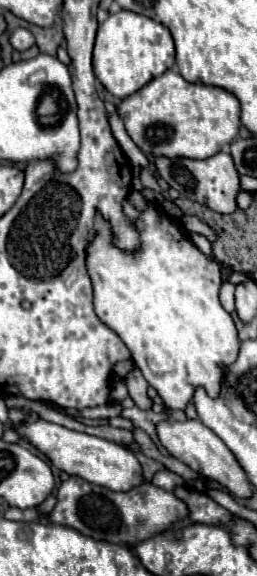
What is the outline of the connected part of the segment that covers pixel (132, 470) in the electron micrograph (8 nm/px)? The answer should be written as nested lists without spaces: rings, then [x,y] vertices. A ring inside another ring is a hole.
[[[38,419],[36,423],[20,423],[16,431],[34,447],[38,447],[52,461],[54,467],[58,467],[60,471],[66,471],[68,475],[78,475],[90,483],[108,487],[112,491],[126,491],[144,483],[142,465],[128,447],[122,447],[108,439],[70,431],[62,425],[54,425],[42,419]]]

